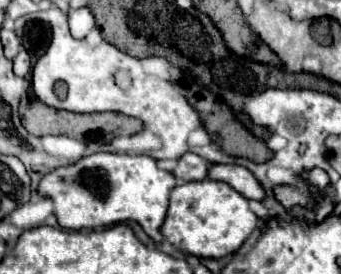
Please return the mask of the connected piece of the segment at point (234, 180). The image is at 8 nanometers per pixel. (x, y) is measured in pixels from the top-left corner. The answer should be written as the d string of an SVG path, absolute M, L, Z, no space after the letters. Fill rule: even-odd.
M215 163L211 165L211 171L207 175L209 179L229 183L237 193L241 193L245 199L263 199L263 189L259 181L253 177L253 173L241 165L223 165Z

